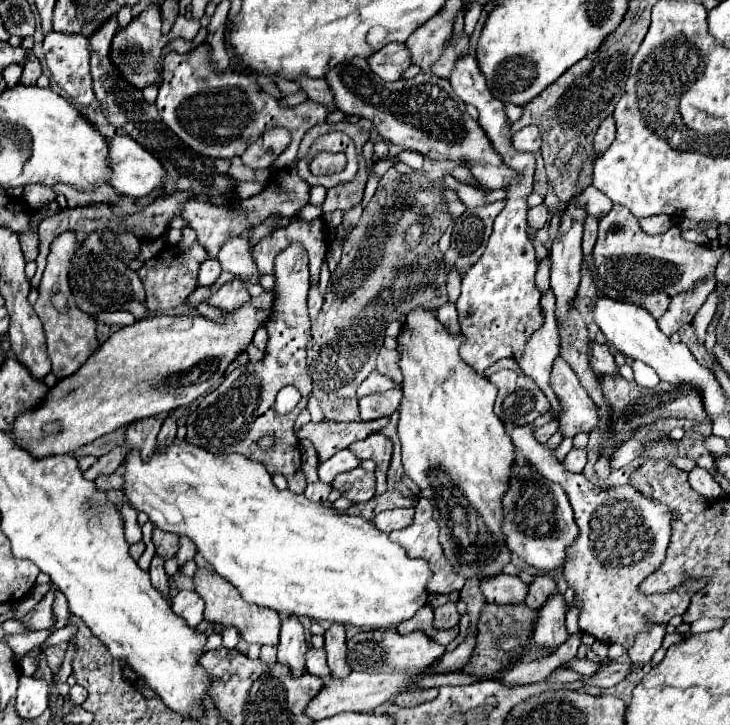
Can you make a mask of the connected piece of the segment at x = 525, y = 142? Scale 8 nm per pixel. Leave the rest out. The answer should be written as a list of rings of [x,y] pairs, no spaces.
[[[526,126],[526,128],[522,128],[520,132],[516,132],[516,134],[512,136],[512,144],[514,144],[514,148],[520,150],[520,152],[530,152],[530,154],[534,154],[534,152],[538,152],[540,146],[542,146],[540,130],[538,130],[536,126]]]

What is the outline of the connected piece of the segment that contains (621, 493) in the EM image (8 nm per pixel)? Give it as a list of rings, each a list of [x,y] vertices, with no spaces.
[[[532,426],[514,428],[512,442],[544,478],[560,484],[566,490],[574,508],[578,536],[576,542],[572,542],[572,550],[568,550],[564,578],[568,586],[576,590],[576,596],[582,602],[578,620],[580,630],[596,636],[600,642],[630,648],[636,634],[644,630],[648,622],[668,624],[672,616],[682,616],[690,604],[690,598],[706,584],[704,580],[686,580],[686,590],[676,588],[670,594],[644,596],[638,592],[638,584],[664,560],[670,540],[672,512],[666,506],[644,498],[628,484],[618,488],[598,488],[582,474],[566,472],[564,466],[560,466],[562,462],[552,456],[546,444],[536,442]]]

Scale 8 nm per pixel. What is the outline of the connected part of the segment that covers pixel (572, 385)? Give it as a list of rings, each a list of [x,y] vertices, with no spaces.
[[[556,358],[552,366],[550,386],[560,398],[564,414],[560,416],[560,430],[564,436],[576,436],[578,432],[592,432],[600,426],[600,410],[592,398],[582,388],[574,370],[562,360]]]

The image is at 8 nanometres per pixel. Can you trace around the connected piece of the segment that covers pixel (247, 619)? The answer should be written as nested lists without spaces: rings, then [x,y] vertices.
[[[198,568],[192,580],[194,580],[196,592],[200,594],[200,598],[206,604],[204,618],[208,622],[216,622],[222,626],[236,626],[240,630],[242,638],[250,644],[270,644],[270,646],[278,644],[280,614],[276,610],[268,610],[264,606],[244,602],[244,598],[240,598],[240,592],[230,582],[220,578],[220,574],[216,574],[216,572],[208,572],[206,568]]]

